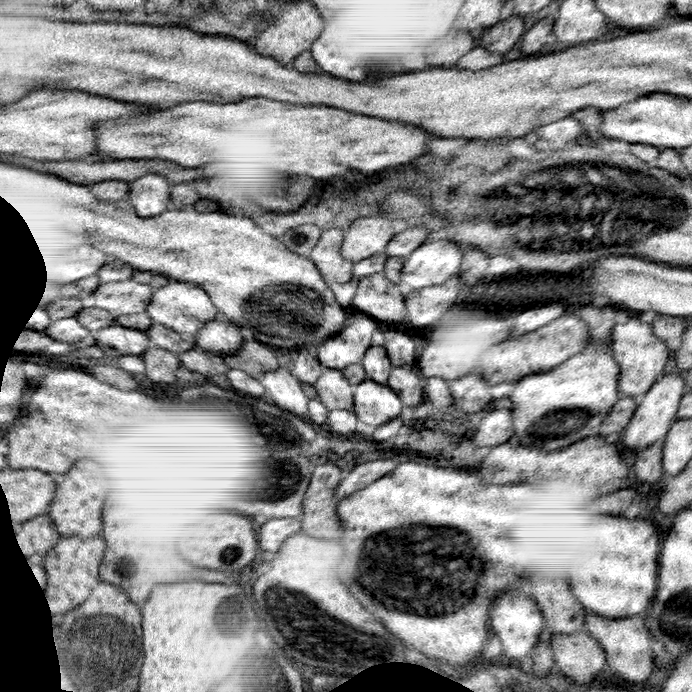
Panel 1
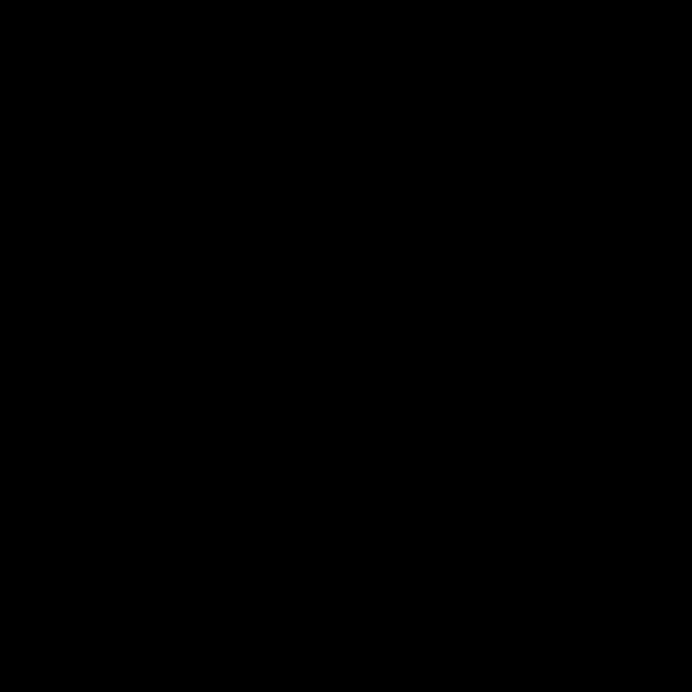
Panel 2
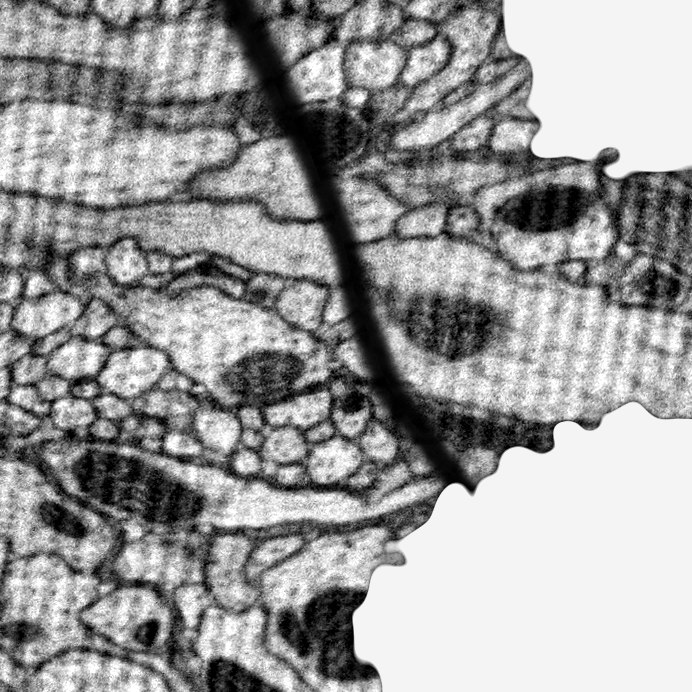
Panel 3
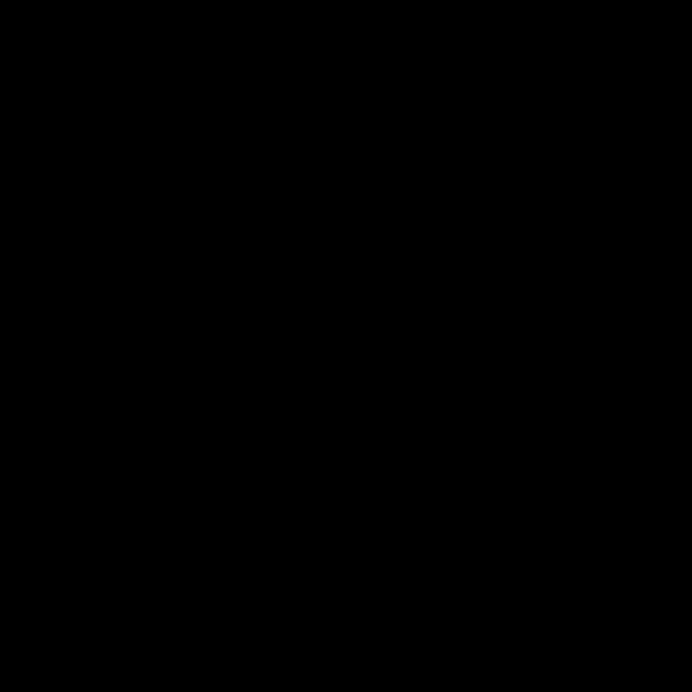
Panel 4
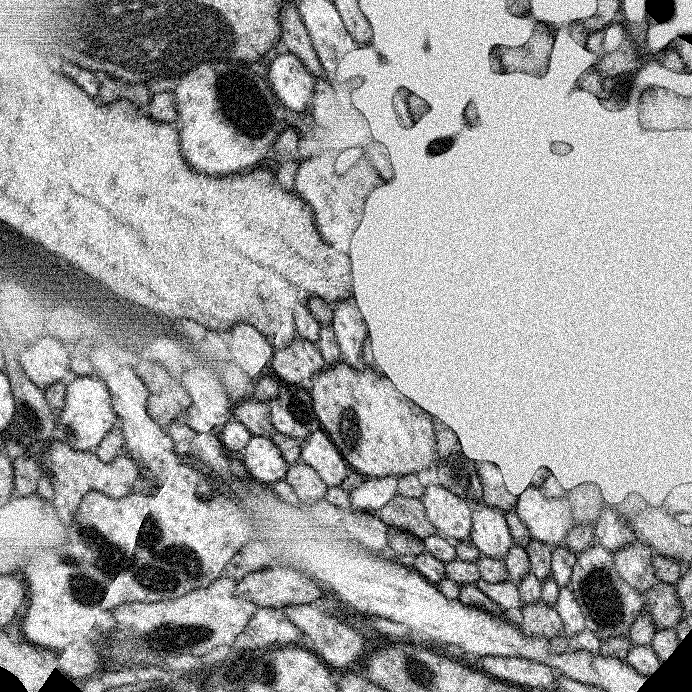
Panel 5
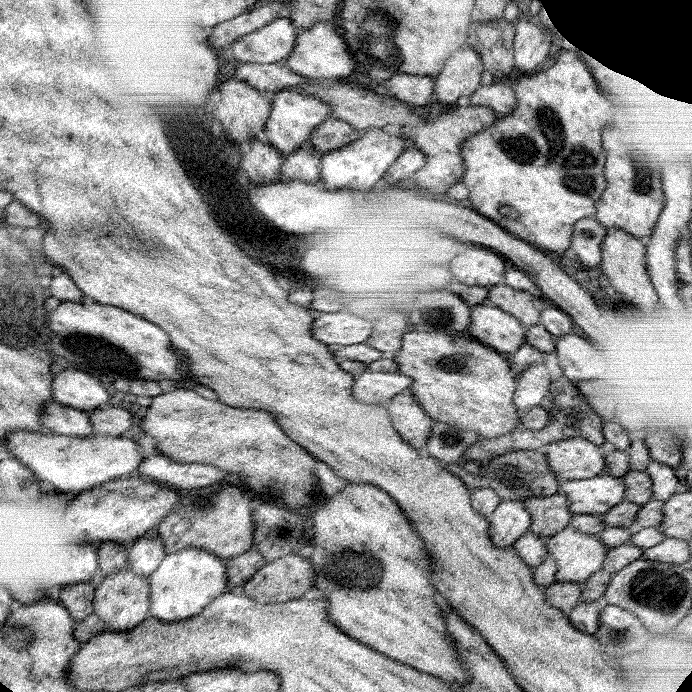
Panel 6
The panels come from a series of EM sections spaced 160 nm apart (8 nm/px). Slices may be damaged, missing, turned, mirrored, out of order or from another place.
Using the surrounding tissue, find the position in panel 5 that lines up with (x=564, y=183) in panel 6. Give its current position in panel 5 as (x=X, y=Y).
(x=194, y=558)

